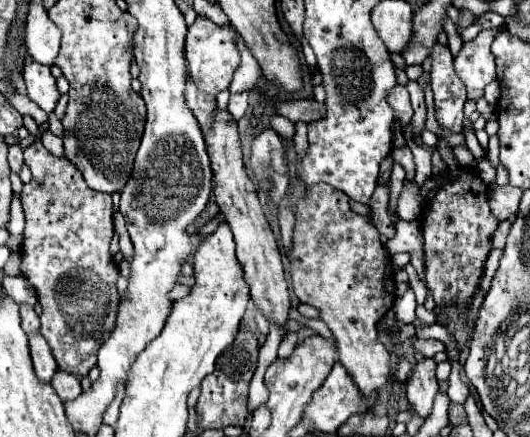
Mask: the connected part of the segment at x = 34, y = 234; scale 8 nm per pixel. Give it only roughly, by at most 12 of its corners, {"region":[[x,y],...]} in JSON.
{"region":[[41,142],[21,272],[59,368],[83,378],[117,318],[113,202]]}

